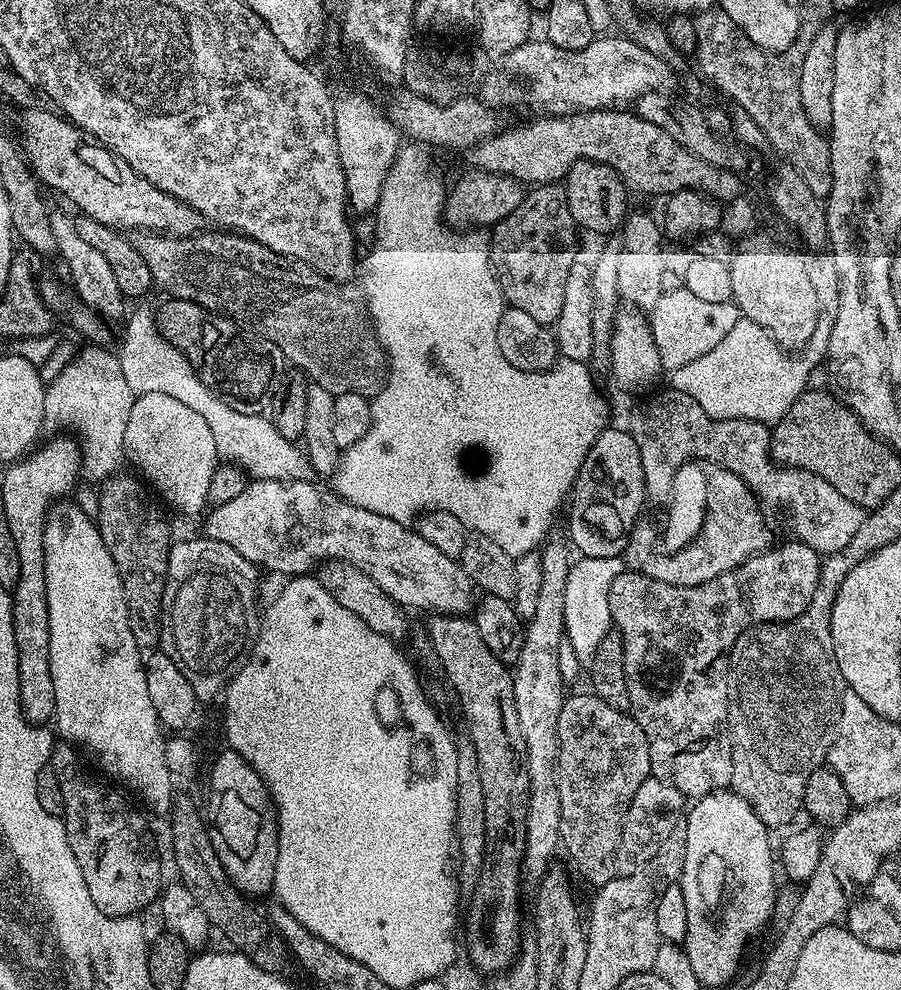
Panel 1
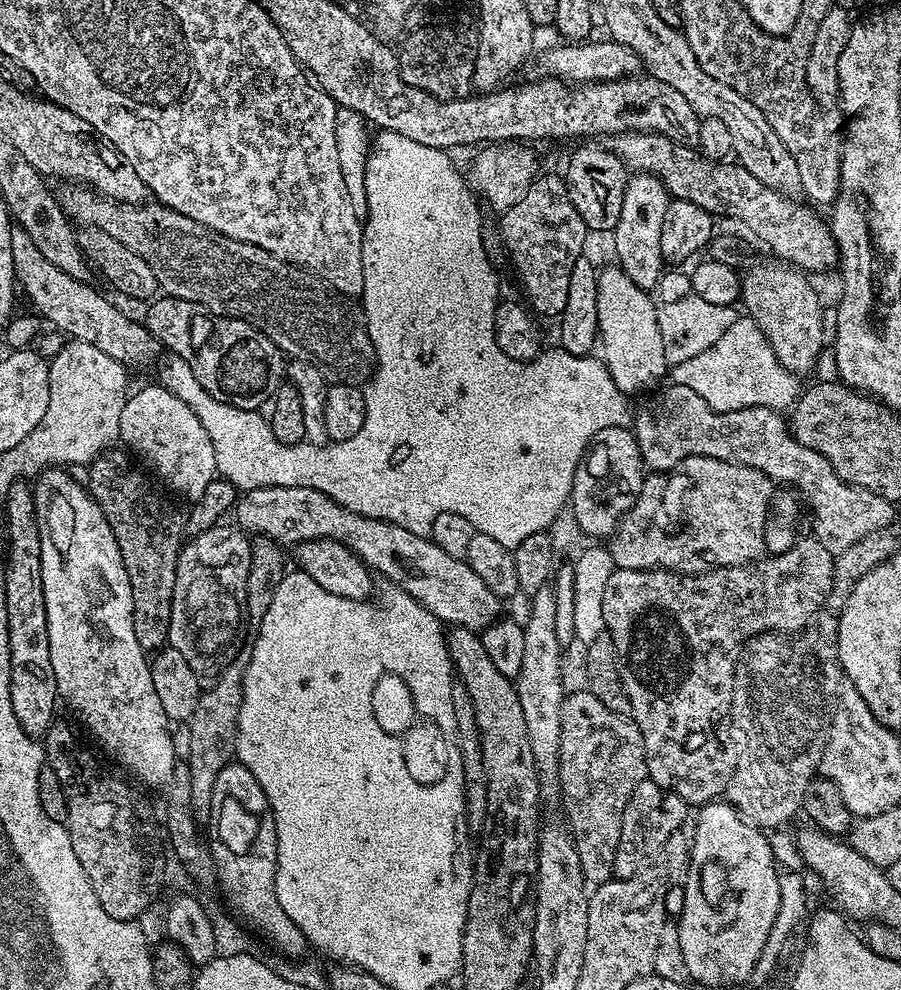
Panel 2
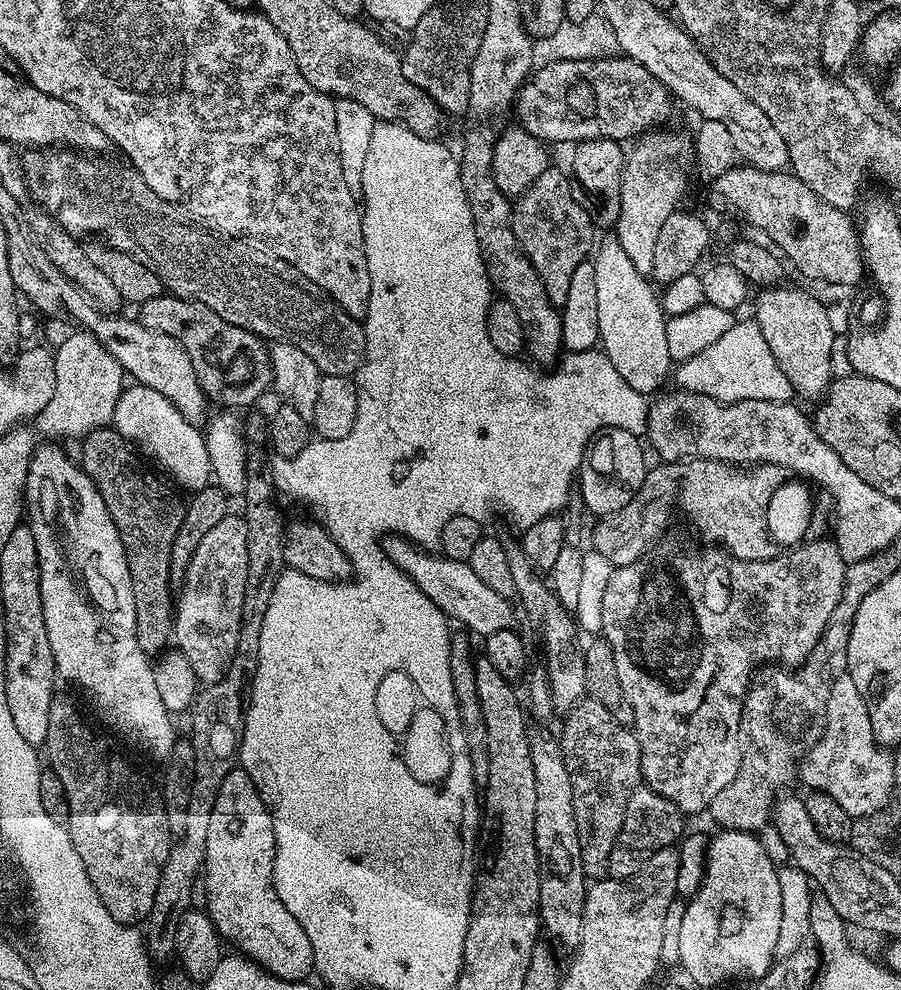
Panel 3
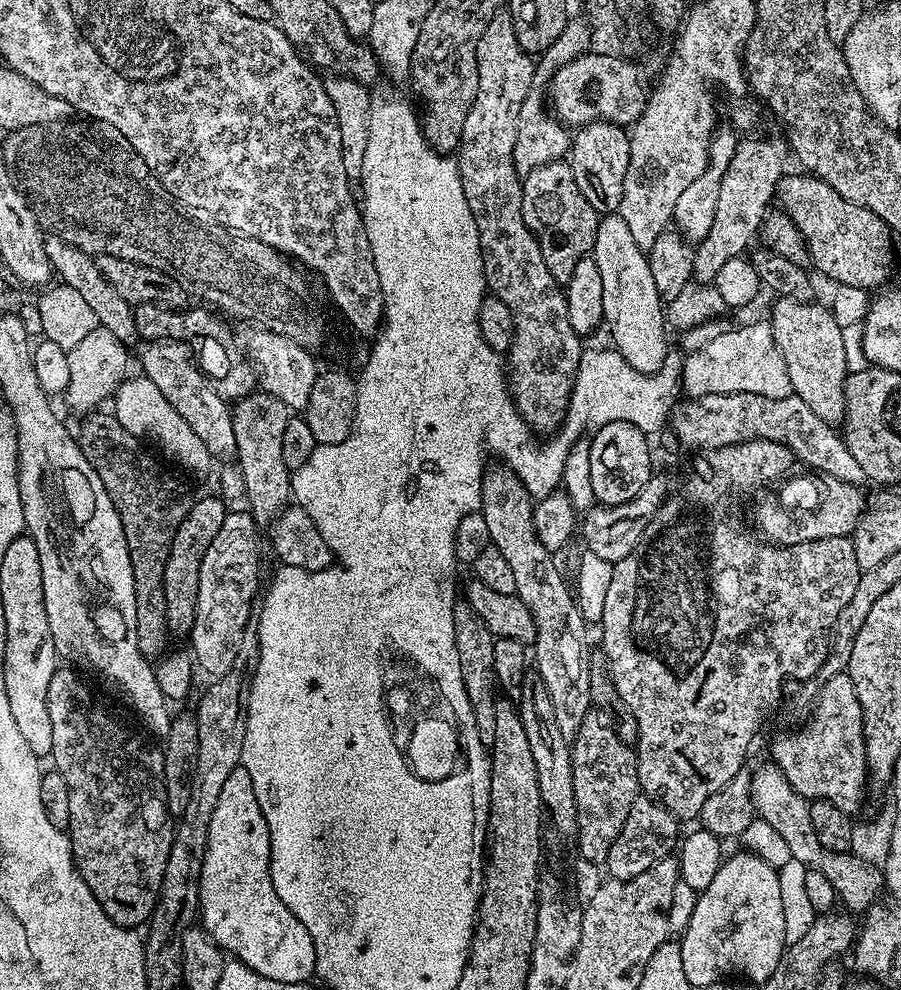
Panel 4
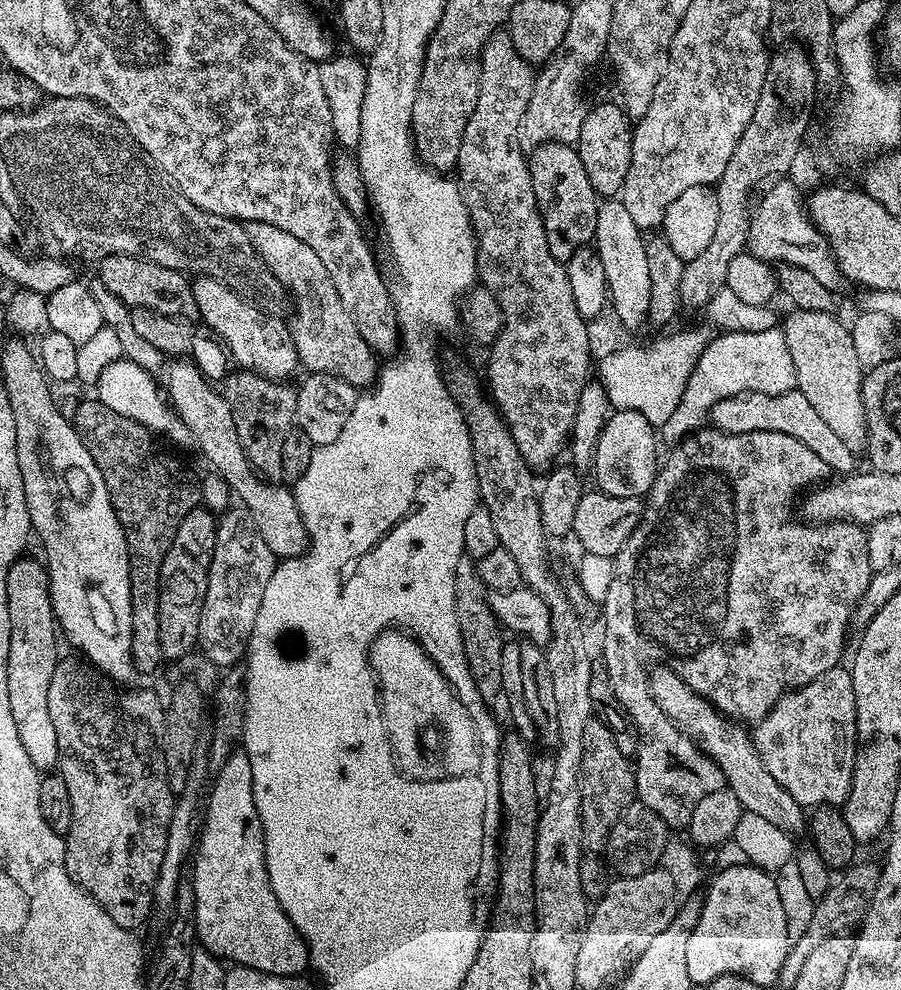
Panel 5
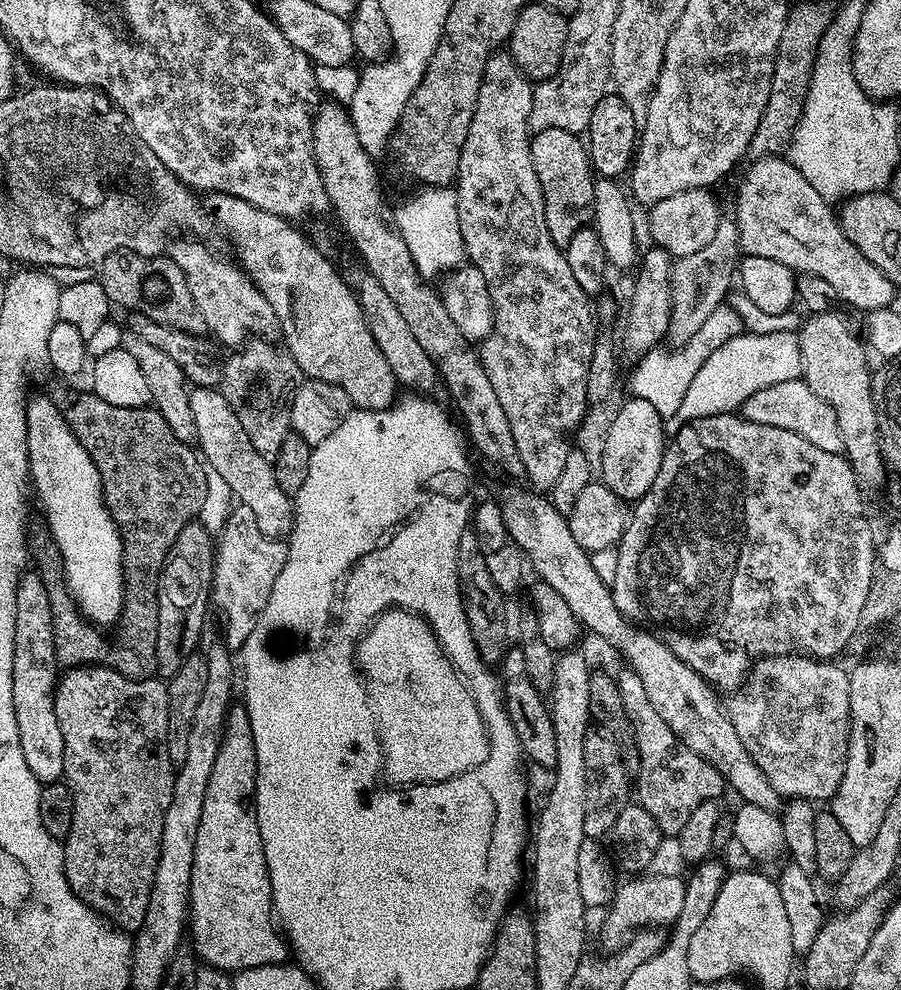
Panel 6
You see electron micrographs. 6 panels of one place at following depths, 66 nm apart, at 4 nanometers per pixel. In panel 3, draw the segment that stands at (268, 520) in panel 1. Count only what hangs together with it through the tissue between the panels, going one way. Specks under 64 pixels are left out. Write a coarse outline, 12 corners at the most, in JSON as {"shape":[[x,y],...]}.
{"shape":[[395,534],[389,562],[449,621],[483,638],[515,625],[513,601],[465,561]]}

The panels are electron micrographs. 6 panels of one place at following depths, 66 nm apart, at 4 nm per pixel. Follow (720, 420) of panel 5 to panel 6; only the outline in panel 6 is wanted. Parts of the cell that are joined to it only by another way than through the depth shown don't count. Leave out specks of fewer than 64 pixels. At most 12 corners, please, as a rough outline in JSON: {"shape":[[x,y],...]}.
{"shape":[[802,378],[750,394],[738,412],[822,450],[844,447],[834,410]]}

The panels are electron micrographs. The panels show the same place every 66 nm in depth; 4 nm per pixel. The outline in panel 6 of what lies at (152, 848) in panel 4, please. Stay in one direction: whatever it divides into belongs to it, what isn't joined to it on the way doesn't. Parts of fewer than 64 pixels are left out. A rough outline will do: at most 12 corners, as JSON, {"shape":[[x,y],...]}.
{"shape":[[72,666],[64,876],[146,918],[176,768],[163,679]]}

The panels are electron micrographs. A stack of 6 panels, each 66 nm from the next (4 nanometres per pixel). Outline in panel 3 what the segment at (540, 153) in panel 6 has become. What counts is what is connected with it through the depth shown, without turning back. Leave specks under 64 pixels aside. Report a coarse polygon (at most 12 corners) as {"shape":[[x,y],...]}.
{"shape":[[548,167],[512,229],[548,301],[566,302],[594,248],[573,181]]}

